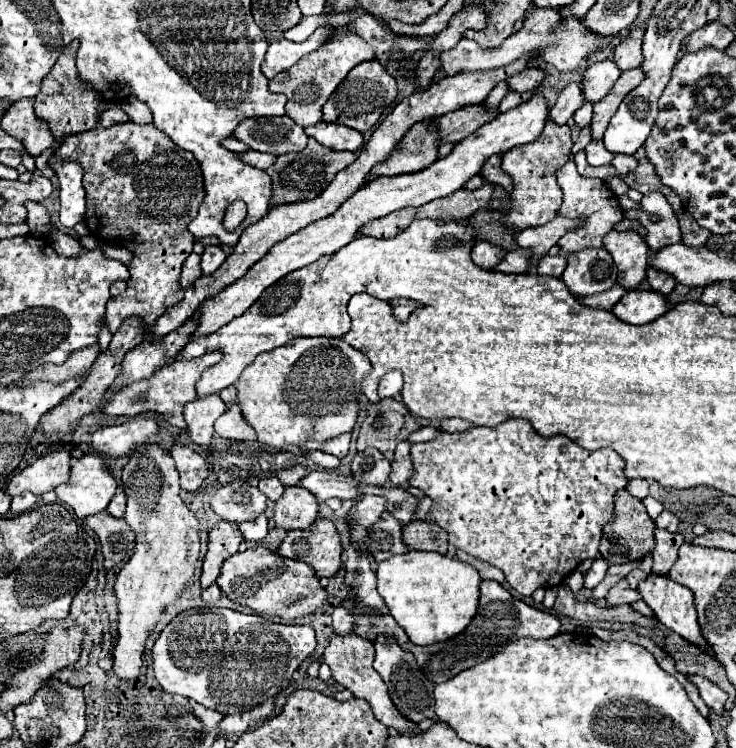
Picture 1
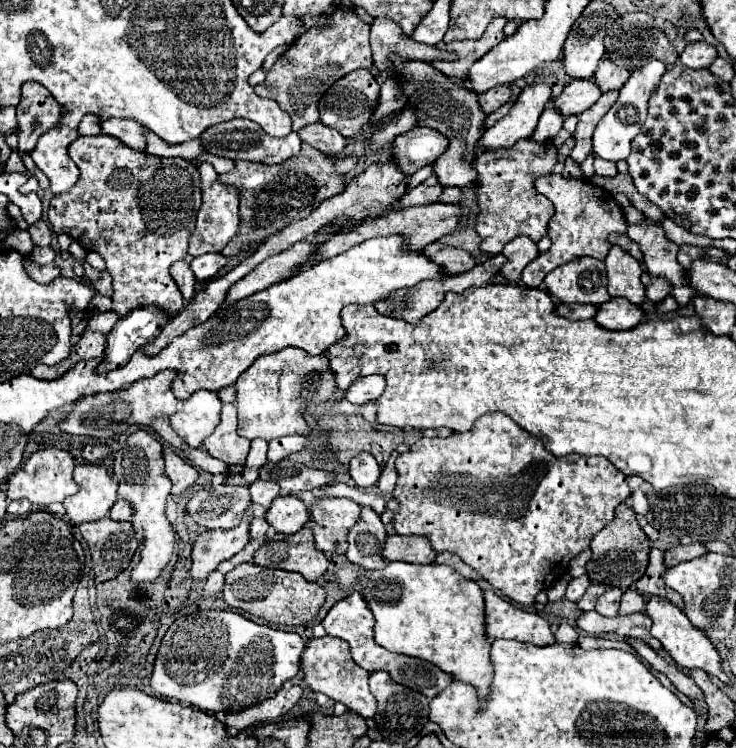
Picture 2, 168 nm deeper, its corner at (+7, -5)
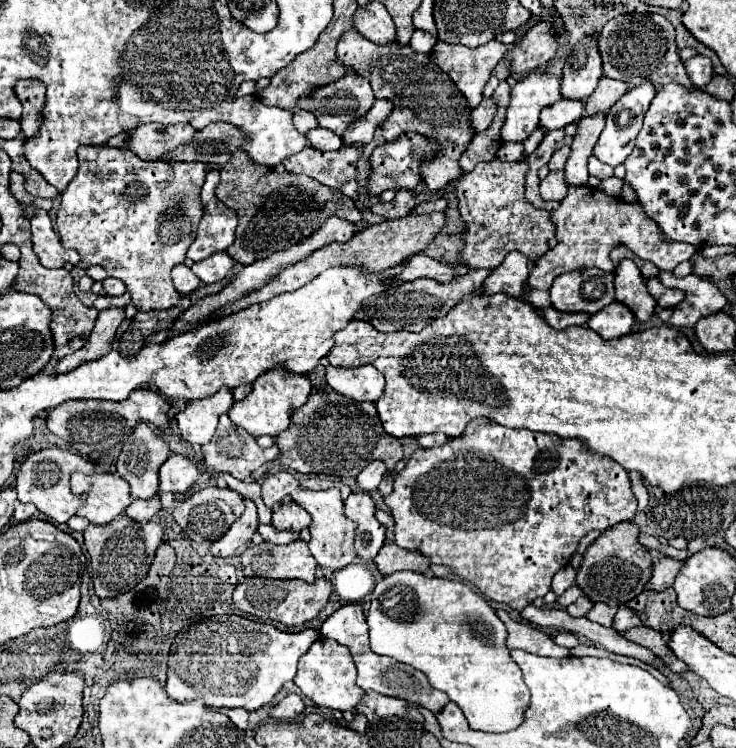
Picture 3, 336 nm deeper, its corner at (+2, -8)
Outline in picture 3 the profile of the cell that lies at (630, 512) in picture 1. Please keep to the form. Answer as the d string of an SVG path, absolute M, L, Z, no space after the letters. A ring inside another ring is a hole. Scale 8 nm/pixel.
M619 522L605 530L585 552L575 584L593 602L605 602L611 606L625 606L631 602L651 578L651 554L639 544L639 526L635 522Z

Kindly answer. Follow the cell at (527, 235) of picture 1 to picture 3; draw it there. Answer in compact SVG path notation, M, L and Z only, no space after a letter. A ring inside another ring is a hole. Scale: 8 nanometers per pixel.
M511 252L505 256L503 264L499 264L485 280L483 288L487 294L503 292L507 296L519 298L523 292L523 284L529 276L529 260L521 252Z

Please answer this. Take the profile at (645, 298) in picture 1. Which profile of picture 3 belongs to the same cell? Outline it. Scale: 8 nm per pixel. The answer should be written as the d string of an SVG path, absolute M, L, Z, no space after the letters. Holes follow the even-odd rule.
M613 302L607 308L595 312L595 316L591 316L587 322L591 330L595 330L601 338L607 338L607 340L629 334L633 324L635 324L635 314L629 312L625 304L619 304L619 302Z

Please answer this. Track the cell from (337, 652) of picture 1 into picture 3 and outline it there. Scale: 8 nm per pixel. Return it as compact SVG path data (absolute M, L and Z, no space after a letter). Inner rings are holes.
M319 638L313 642L313 646L301 656L299 660L299 670L295 676L295 684L301 688L301 692L311 698L317 706L325 706L325 708L337 708L341 712L351 710L355 712L355 704L359 704L361 696L365 696L365 692L357 686L357 668L355 662L349 654L347 646L339 646L335 640L329 638Z

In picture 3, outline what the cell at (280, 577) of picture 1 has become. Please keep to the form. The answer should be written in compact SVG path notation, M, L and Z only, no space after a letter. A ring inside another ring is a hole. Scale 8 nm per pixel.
M245 578L237 584L233 592L233 606L265 622L277 622L287 628L303 626L311 622L327 604L331 596L331 582L327 578L317 578L313 584L303 580L271 580L271 578Z

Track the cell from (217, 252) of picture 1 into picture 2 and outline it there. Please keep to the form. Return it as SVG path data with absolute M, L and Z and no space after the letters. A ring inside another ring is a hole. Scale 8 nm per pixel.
M206 253L196 259L192 259L190 267L198 281L210 281L216 277L216 273L228 263L228 259L222 253Z

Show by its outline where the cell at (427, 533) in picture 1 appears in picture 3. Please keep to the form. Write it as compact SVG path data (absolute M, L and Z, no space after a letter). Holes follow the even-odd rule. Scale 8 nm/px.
M389 542L379 550L375 564L383 576L399 570L427 572L431 566L431 562L427 562L427 558L421 552L407 552L407 548L399 548L395 542Z

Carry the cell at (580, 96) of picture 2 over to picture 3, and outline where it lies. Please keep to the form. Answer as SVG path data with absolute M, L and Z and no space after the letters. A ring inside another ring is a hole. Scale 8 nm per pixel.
M561 98L559 102L543 108L541 112L541 126L547 130L557 130L565 128L567 124L577 122L585 114L585 102L583 100L565 100Z

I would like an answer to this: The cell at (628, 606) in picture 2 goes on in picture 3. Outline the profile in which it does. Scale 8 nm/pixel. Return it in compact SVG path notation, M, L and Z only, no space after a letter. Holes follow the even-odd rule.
M621 606L621 608L619 608L619 612L615 614L613 628L615 628L617 632L625 632L625 630L629 630L629 628L635 628L635 626L639 626L639 624L641 624L639 616L635 616L635 612L631 612L631 608L627 608L627 606Z

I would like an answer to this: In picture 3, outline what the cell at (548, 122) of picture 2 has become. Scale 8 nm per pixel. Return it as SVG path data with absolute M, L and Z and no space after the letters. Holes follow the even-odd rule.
M537 128L525 142L523 142L523 146L525 146L525 154L531 154L539 144L541 144L541 140L543 140L543 136L547 134L547 130L543 130L543 128Z

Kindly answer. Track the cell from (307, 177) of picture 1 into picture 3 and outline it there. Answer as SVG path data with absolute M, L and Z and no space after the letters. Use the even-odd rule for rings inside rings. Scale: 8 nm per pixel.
M243 150L235 152L227 164L219 166L219 172L221 184L215 190L217 198L239 216L237 238L227 248L227 254L243 266L311 236L331 214L337 214L349 222L361 220L361 212L357 210L355 202L343 196L339 190L319 184L319 180L311 180L303 174L275 172L269 166L253 162Z

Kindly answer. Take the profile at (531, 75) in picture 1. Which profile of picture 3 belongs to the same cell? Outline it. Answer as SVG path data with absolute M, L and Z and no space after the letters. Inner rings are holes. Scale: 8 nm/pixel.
M483 98L481 104L471 112L471 122L473 122L473 128L477 132L485 130L491 122L493 122L493 116L497 112L497 104L493 98Z

